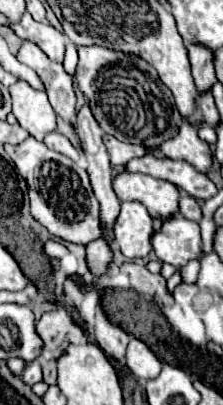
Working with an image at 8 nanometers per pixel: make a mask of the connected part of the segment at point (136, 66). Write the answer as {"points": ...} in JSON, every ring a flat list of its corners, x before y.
{"points":[[77,47,77,87,89,101,99,127,119,141,155,147,177,135,183,117,177,111,171,91,161,83,157,71,141,57,107,47]]}

